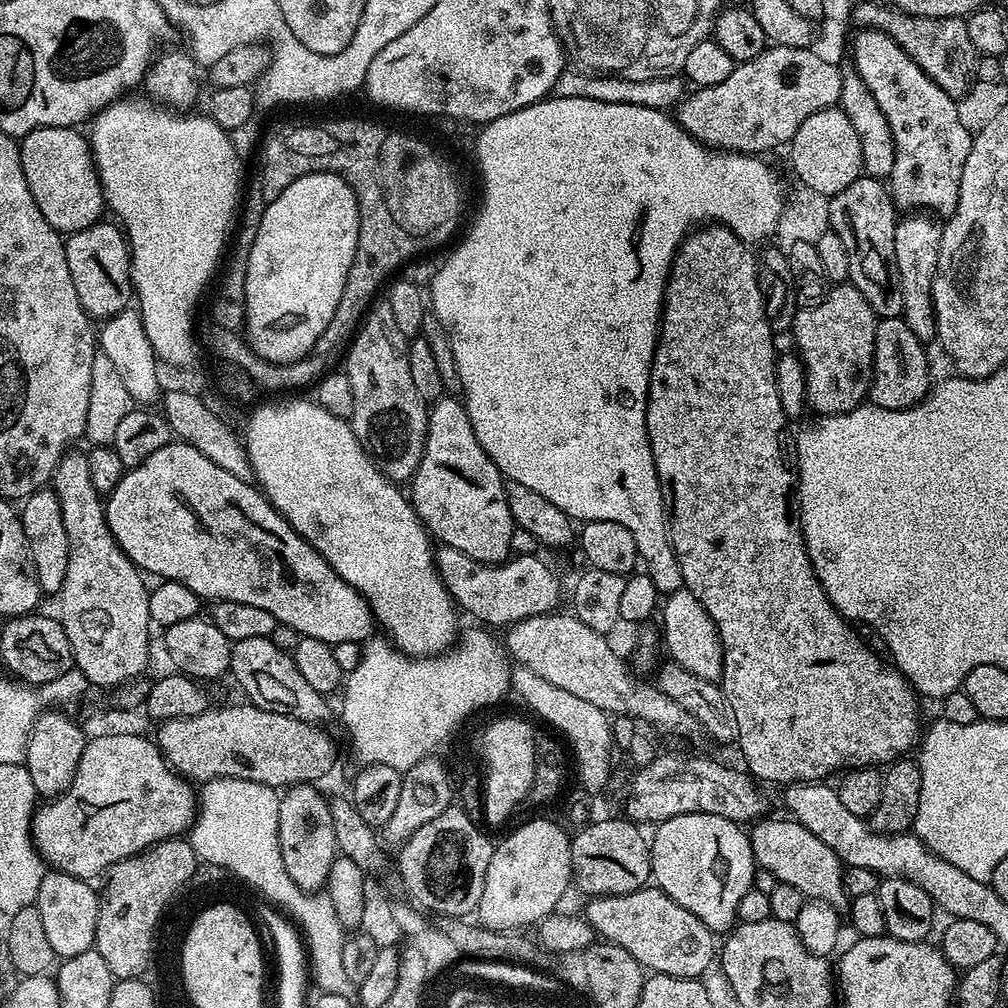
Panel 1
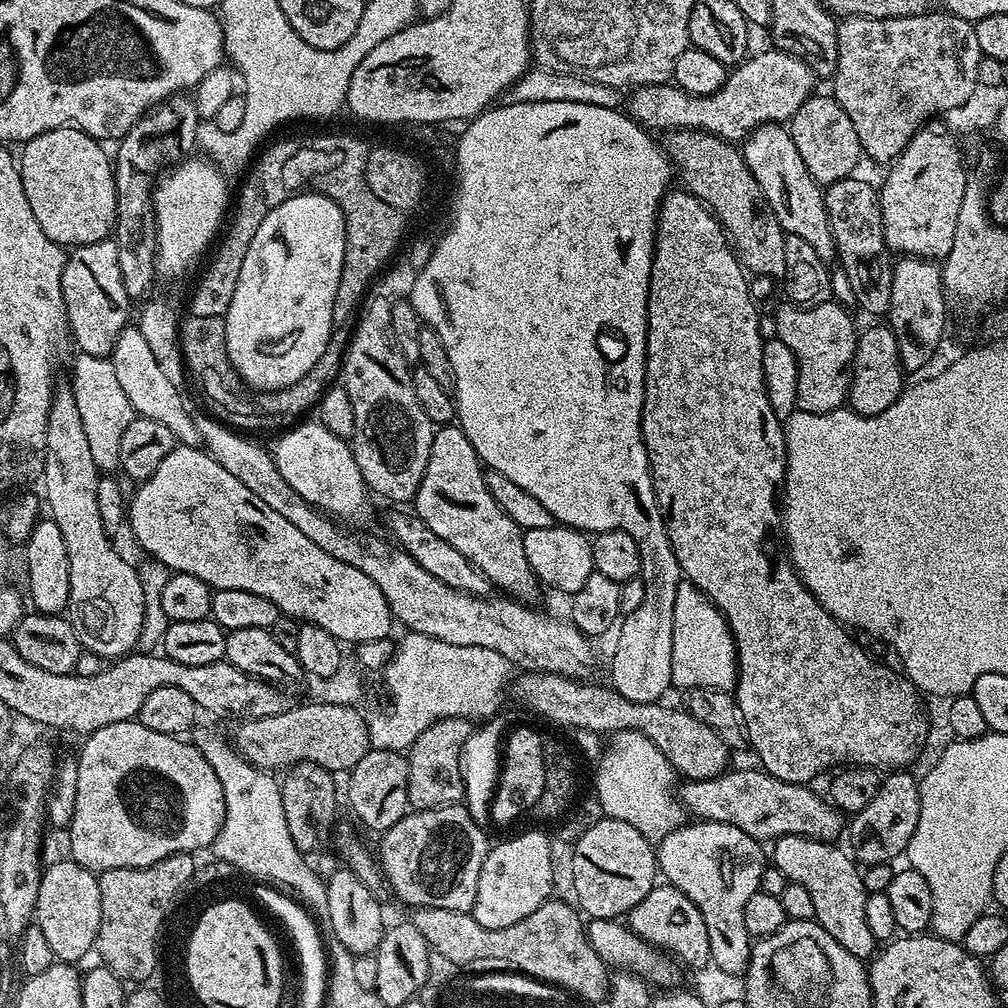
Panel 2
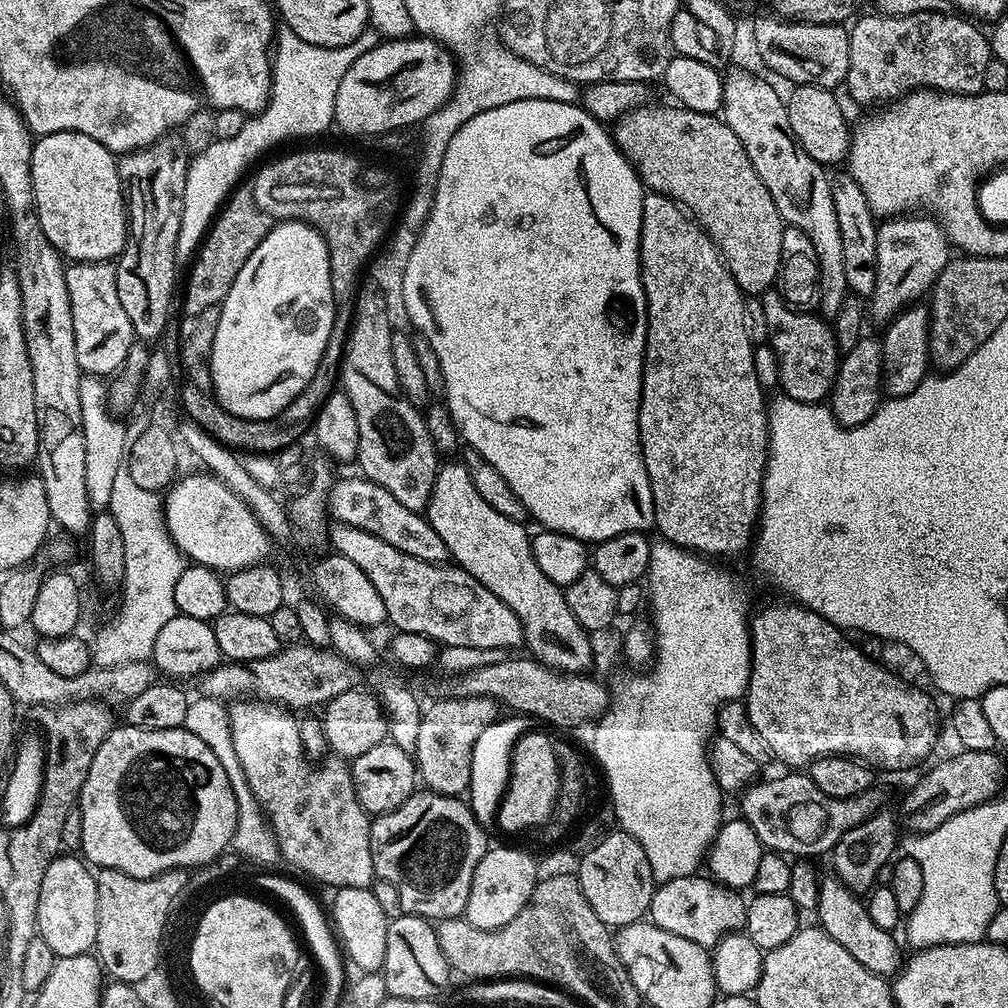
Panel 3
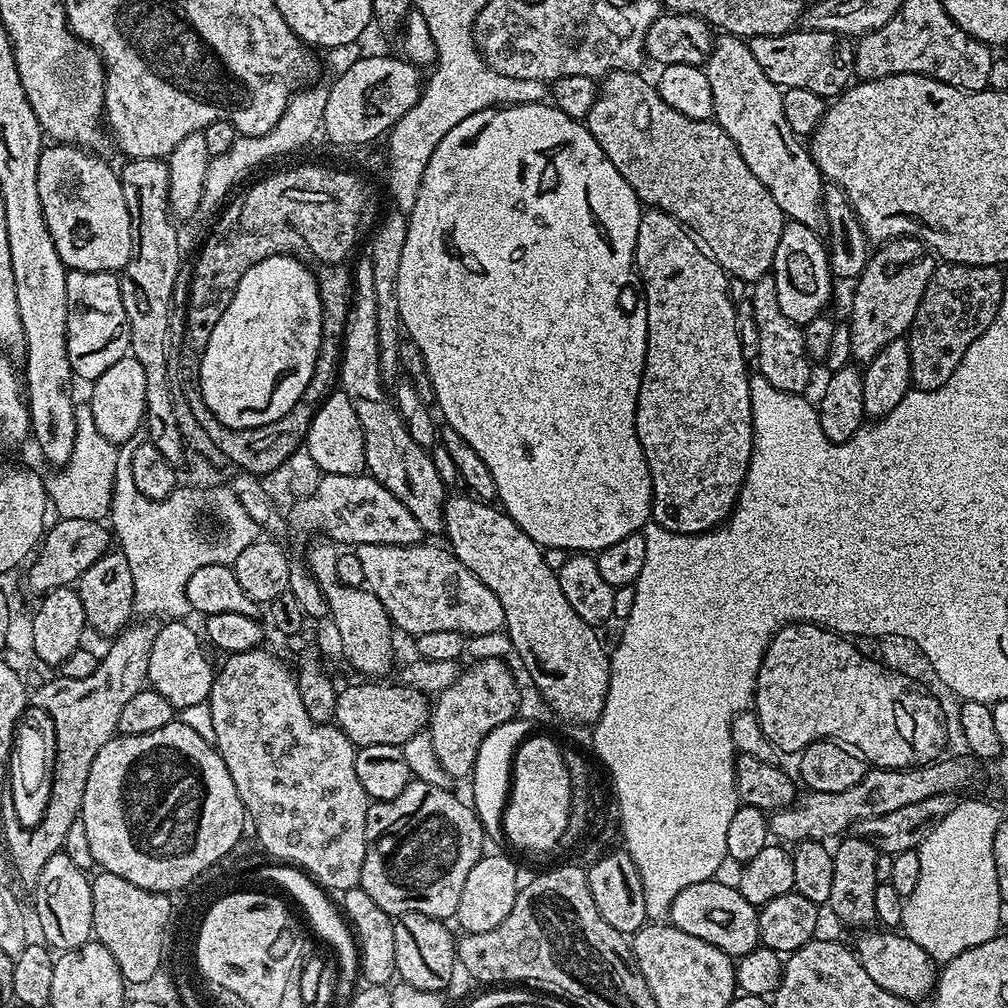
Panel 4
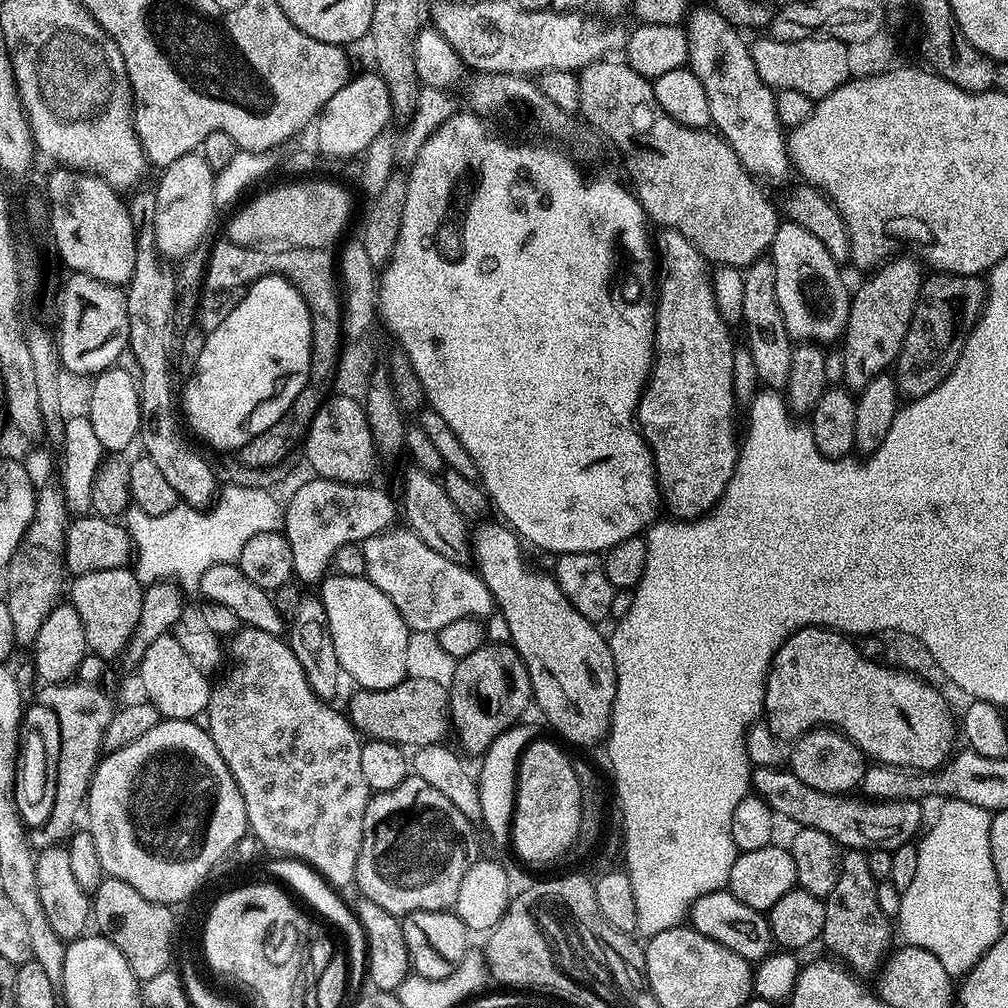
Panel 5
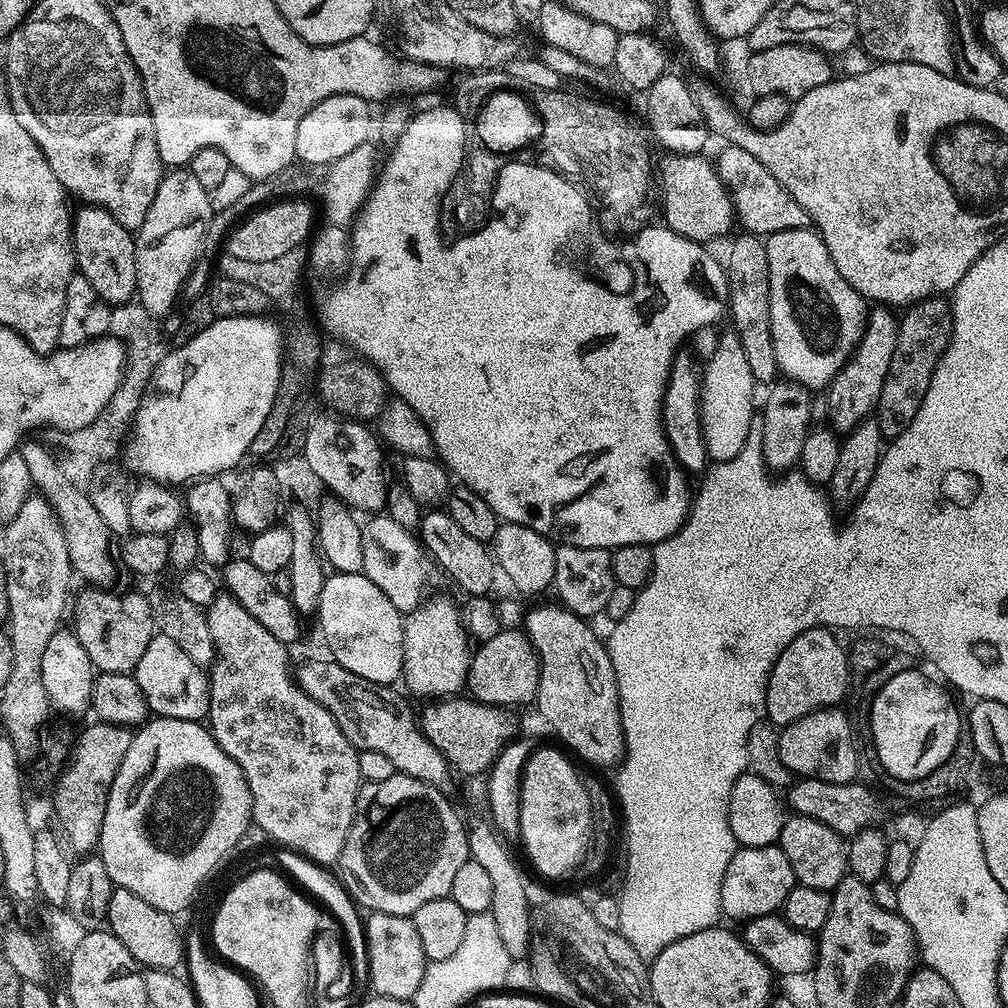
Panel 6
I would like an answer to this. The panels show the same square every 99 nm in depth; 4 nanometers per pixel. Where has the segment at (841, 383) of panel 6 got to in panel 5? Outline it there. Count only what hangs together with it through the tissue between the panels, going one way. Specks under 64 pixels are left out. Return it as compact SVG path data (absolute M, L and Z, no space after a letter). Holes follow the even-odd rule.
M889 259L861 286L851 293L848 301L848 324L844 327L842 351L844 353L844 384L859 390L876 376L885 375L895 365L906 338L910 318L920 297L921 265L915 259Z

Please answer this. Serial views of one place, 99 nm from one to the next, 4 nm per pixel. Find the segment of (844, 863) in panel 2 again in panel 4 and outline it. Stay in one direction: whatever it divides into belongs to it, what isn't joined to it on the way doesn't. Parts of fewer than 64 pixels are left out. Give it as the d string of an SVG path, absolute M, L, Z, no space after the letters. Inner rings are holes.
M864 930L854 943L856 957L860 960L862 970L882 986L882 990L890 990L890 994L898 994L898 998L927 1001L932 995L932 989L936 986L938 975L937 961L932 959L918 942L914 942L909 936L905 936L896 930Z

